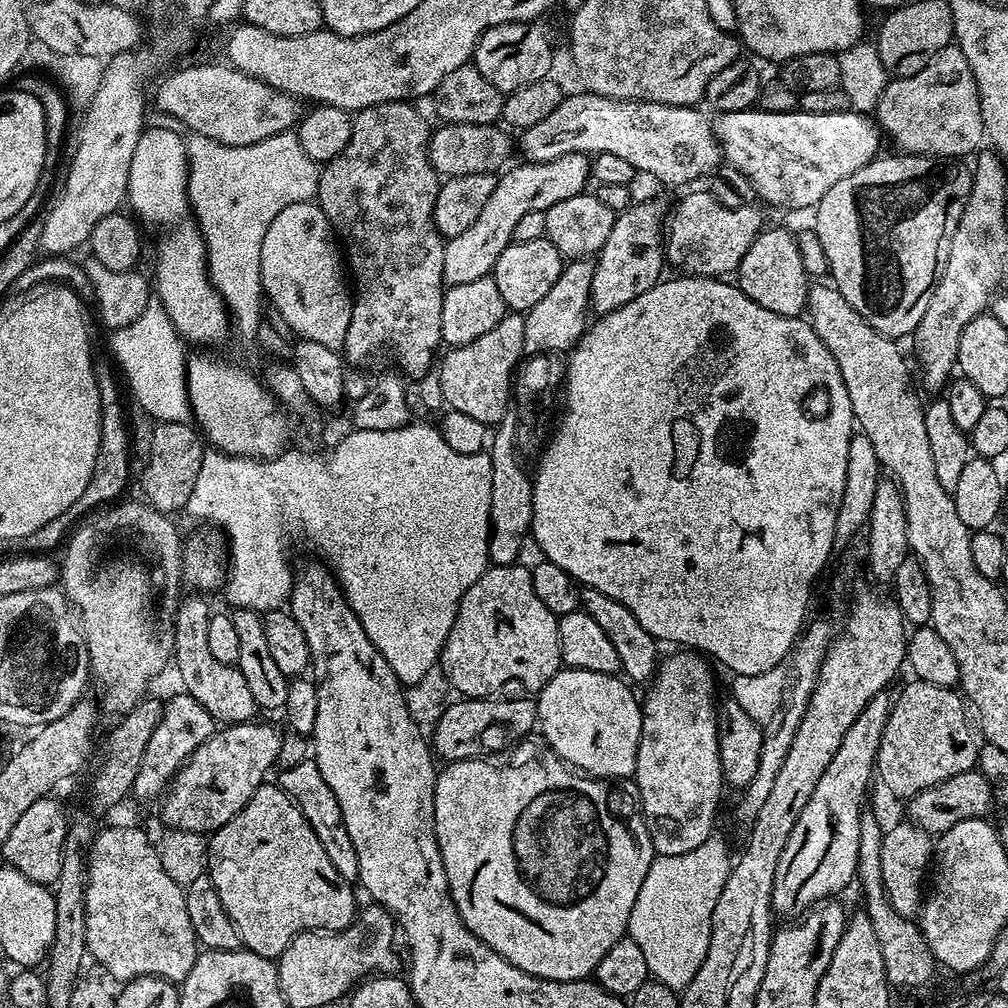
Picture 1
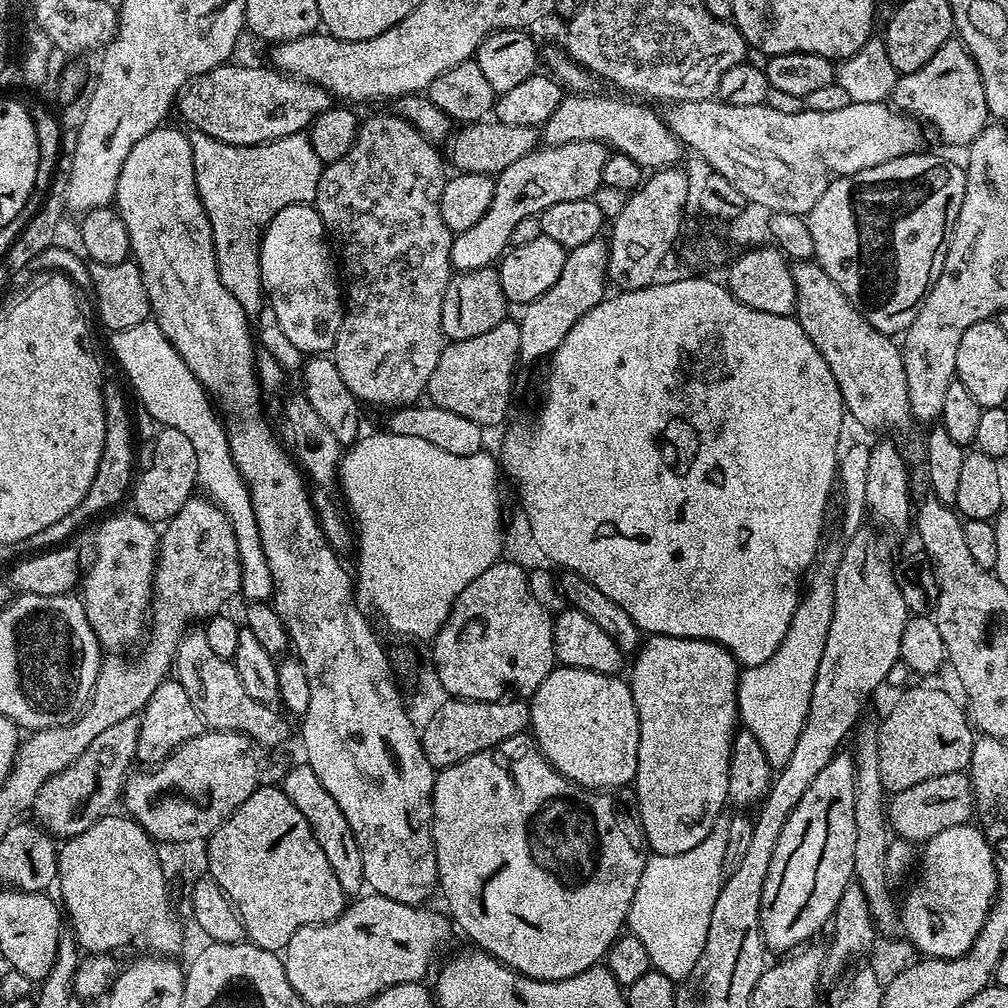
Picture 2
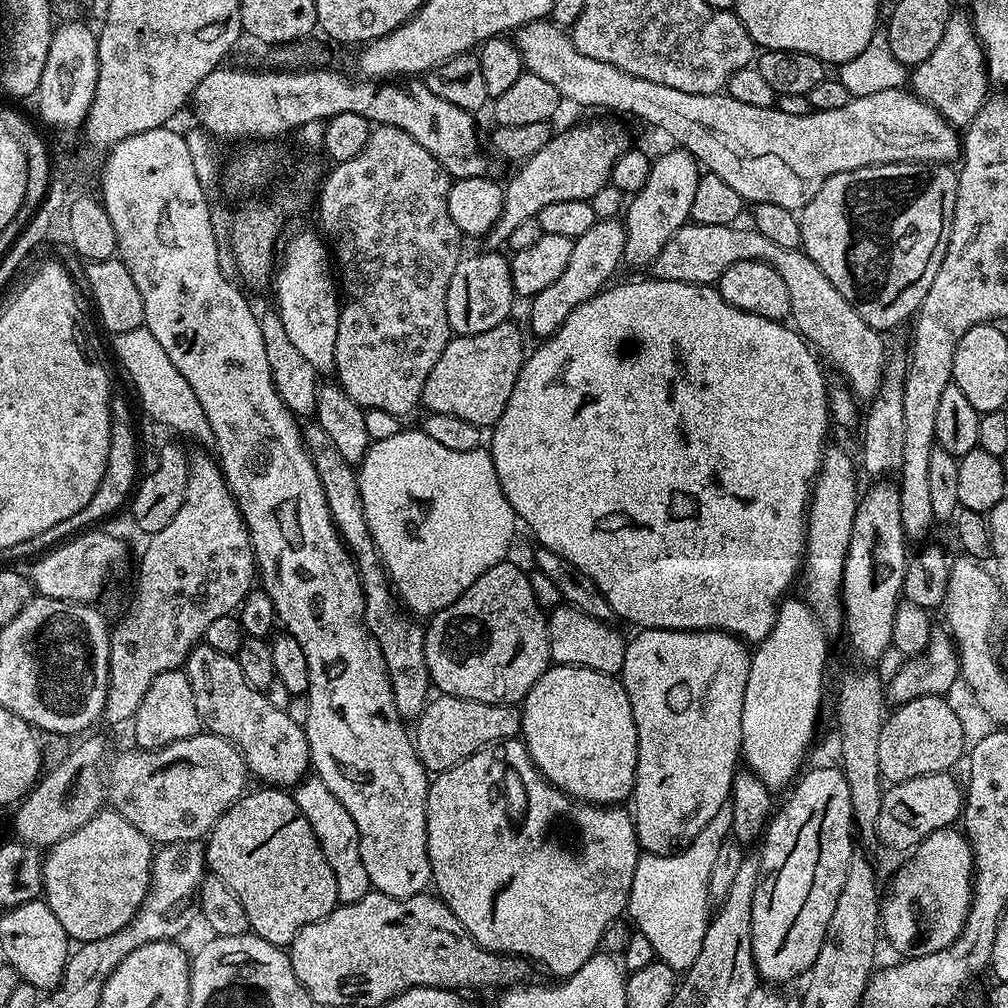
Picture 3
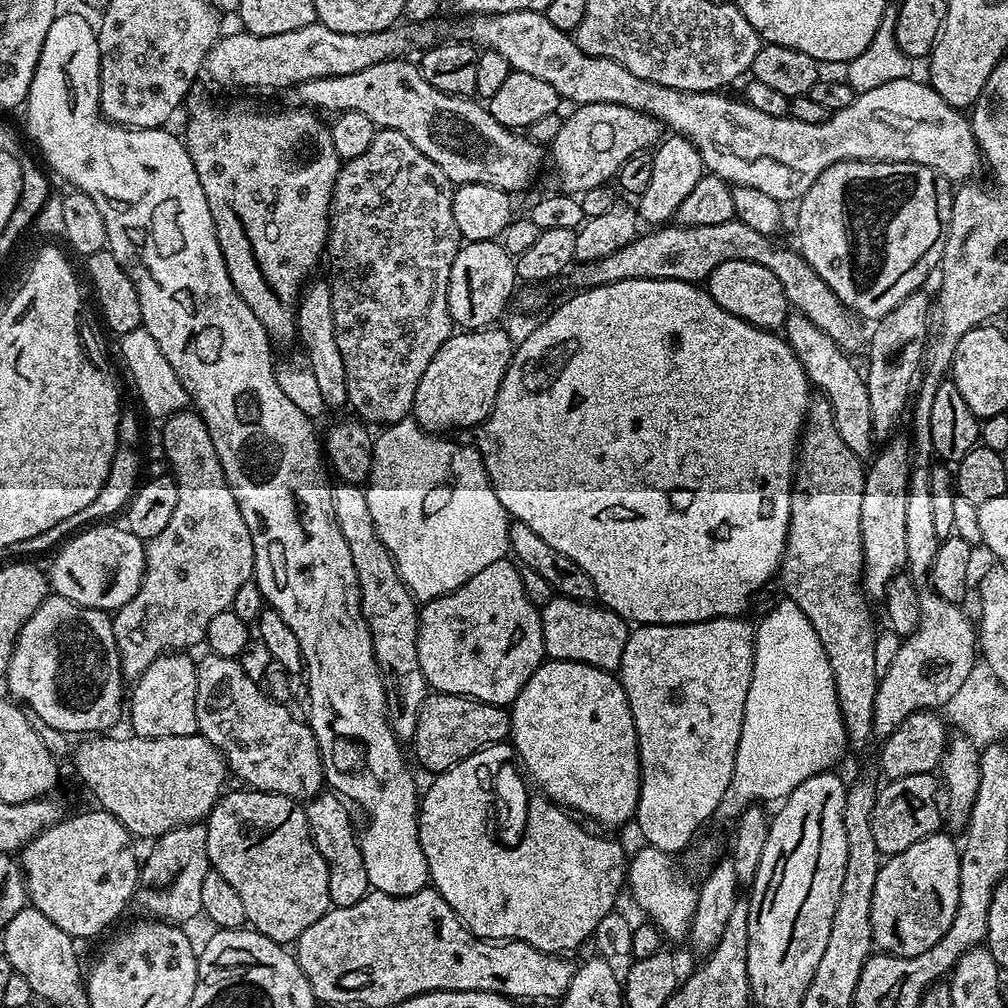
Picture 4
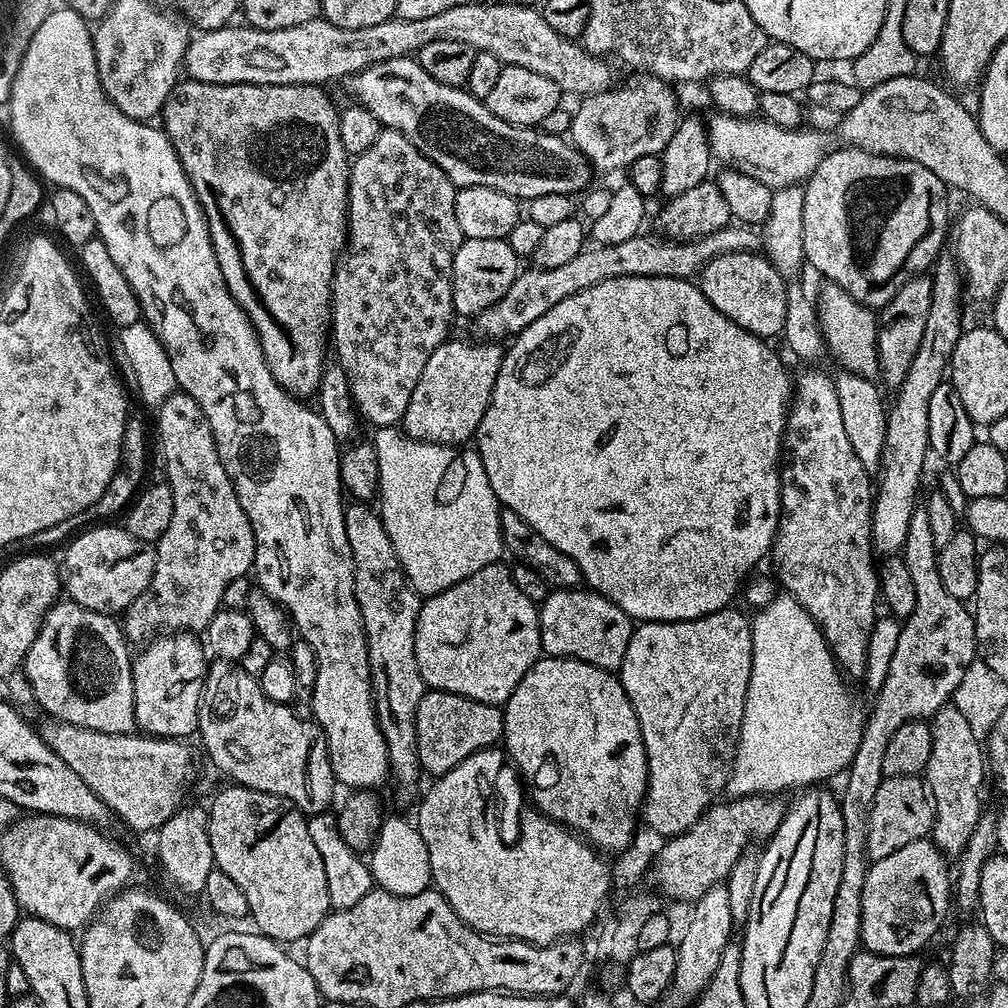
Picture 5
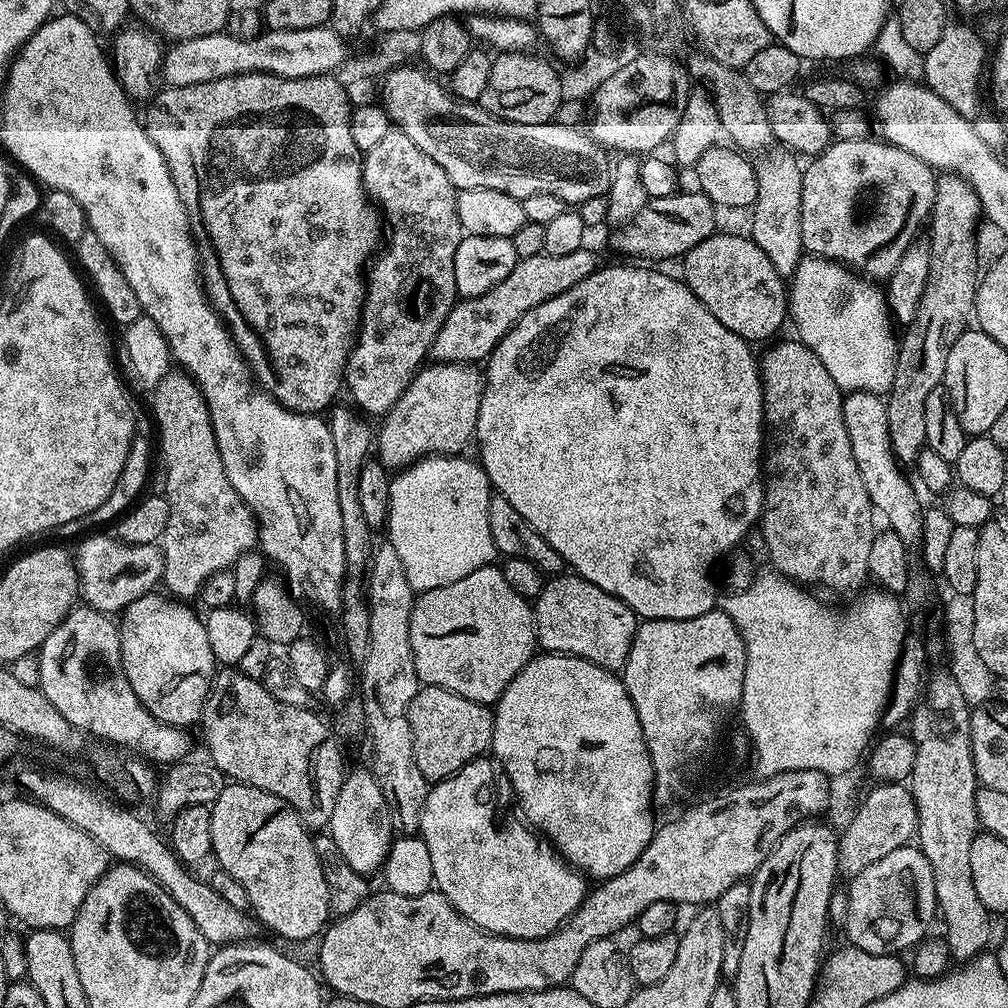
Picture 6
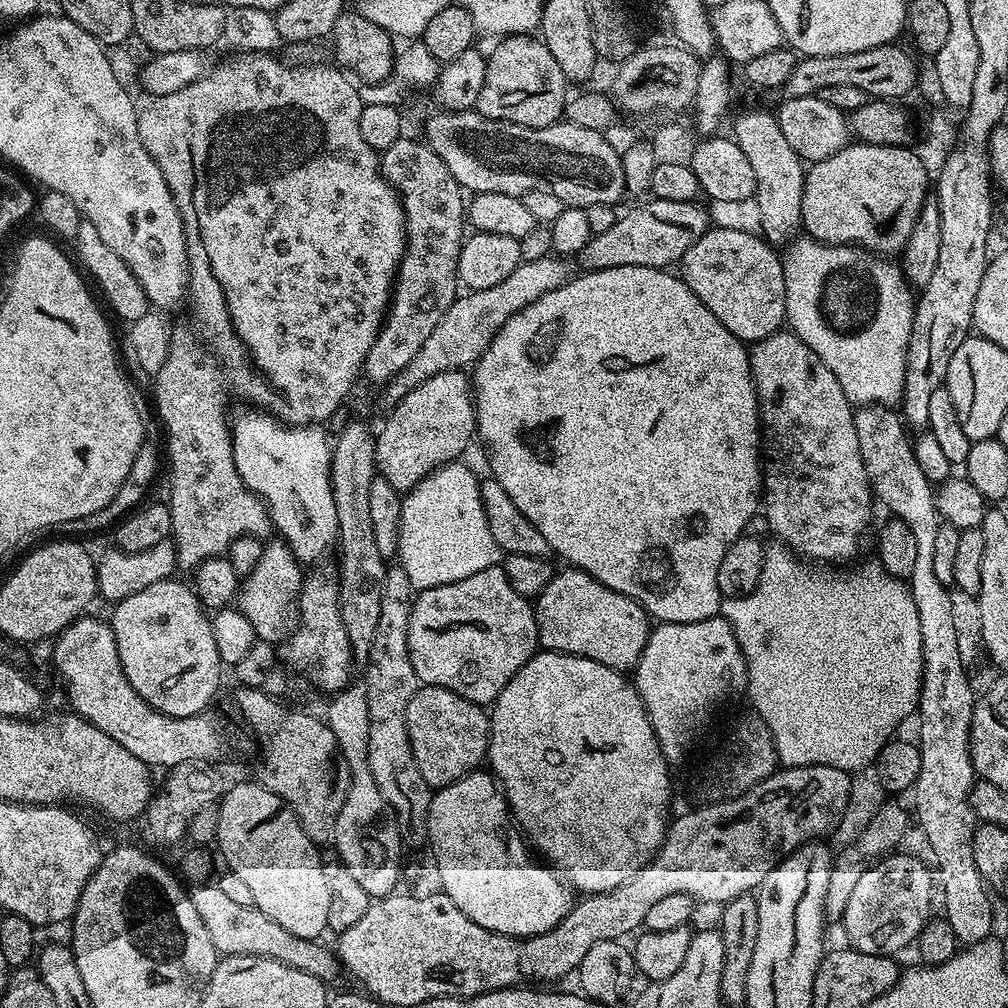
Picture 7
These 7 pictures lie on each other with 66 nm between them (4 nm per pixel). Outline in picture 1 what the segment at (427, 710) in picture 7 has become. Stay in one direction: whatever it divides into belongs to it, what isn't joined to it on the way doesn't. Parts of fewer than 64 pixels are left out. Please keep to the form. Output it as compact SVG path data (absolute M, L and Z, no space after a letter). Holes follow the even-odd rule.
M460 698L457 704L449 703L443 709L436 729L430 735L431 747L441 761L491 757L491 752L500 752L507 744L515 745L537 727L535 699L496 699L500 698Z

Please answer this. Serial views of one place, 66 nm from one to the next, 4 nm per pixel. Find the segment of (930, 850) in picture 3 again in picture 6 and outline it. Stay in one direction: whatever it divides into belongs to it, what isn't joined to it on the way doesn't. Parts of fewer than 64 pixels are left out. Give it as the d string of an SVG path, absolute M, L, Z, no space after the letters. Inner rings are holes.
M905 846L878 858L874 866L866 866L851 877L847 887L847 943L870 954L895 956L907 953L929 935L932 919L937 919L934 870L916 846Z

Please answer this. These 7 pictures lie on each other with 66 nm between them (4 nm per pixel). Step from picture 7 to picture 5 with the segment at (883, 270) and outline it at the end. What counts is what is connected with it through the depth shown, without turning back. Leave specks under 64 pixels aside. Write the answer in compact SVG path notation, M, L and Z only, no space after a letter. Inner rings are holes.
M831 282L823 286L825 288L821 290L820 297L815 297L814 305L827 351L841 364L839 367L843 371L869 378L875 377L880 371L876 349L877 313L865 304L859 304L854 298L850 298L850 294L842 290L842 286Z

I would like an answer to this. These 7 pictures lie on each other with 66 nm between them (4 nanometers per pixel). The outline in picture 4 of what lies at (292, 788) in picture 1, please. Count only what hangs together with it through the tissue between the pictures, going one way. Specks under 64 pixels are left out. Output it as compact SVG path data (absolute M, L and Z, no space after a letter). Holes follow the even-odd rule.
M325 790L319 796L307 801L304 813L314 846L328 867L330 878L330 898L338 908L354 906L354 902L368 895L370 885L366 878L366 862L362 858L358 828L352 825L352 816L348 813L349 805L337 793Z

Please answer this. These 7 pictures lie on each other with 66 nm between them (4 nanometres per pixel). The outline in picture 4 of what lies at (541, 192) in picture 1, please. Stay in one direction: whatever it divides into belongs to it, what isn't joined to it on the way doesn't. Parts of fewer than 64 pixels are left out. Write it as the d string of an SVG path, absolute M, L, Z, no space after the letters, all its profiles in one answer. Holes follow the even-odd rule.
M598 102L581 104L571 110L569 116L563 117L562 130L558 130L558 138L554 138L550 146L550 160L556 163L561 193L579 194L615 181L620 168L630 157L647 153L661 143L660 121L630 106Z

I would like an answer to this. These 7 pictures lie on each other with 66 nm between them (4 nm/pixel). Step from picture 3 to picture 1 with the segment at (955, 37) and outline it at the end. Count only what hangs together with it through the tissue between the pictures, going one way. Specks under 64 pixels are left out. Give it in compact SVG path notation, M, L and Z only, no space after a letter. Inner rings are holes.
M955 46L943 48L918 74L889 79L876 102L874 119L881 133L910 156L968 158L964 156L971 157L986 140L978 86L966 54Z

